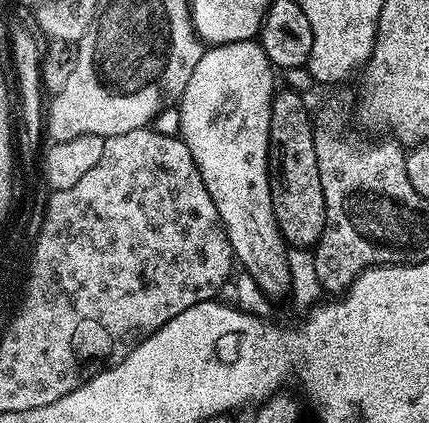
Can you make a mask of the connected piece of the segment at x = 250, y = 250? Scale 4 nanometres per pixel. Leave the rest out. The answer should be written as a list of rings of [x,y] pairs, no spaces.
[[[248,39],[247,41],[235,41],[234,43],[218,43],[202,50],[199,57],[199,65],[195,65],[195,70],[187,81],[187,89],[183,89],[179,100],[179,110],[181,113],[181,125],[179,128],[179,137],[187,145],[199,173],[203,177],[203,185],[207,185],[207,193],[211,193],[211,201],[215,201],[215,209],[219,213],[221,223],[225,226],[227,237],[231,241],[233,258],[238,264],[243,266],[244,274],[253,278],[259,285],[261,291],[270,297],[276,297],[290,290],[292,274],[289,272],[289,259],[287,256],[287,244],[285,238],[281,236],[279,225],[275,221],[275,213],[271,205],[271,189],[269,188],[269,130],[271,129],[271,105],[275,94],[273,87],[273,74],[275,68],[273,63],[267,57],[267,53],[262,49],[257,39]]]

